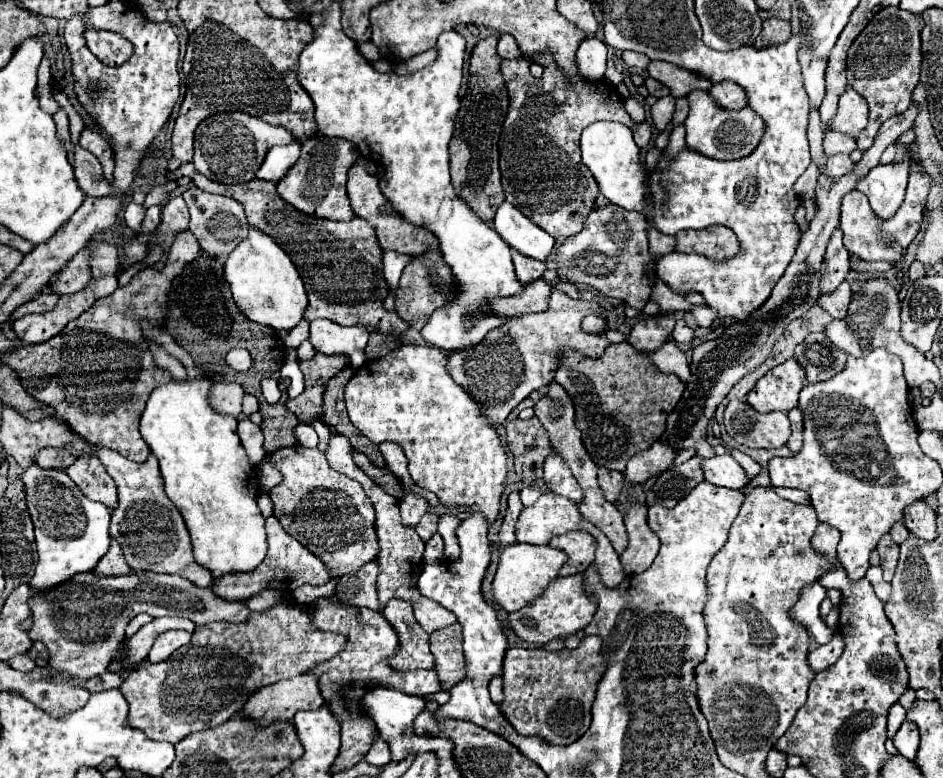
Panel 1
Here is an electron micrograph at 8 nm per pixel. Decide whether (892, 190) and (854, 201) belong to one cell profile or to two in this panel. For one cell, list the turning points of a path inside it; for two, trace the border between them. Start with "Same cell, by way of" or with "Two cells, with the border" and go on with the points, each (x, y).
Two cells, with the border (856, 188), (868, 196), (870, 207), (876, 214), (876, 217), (880, 221), (886, 222), (893, 218), (900, 205), (904, 202), (911, 172)

